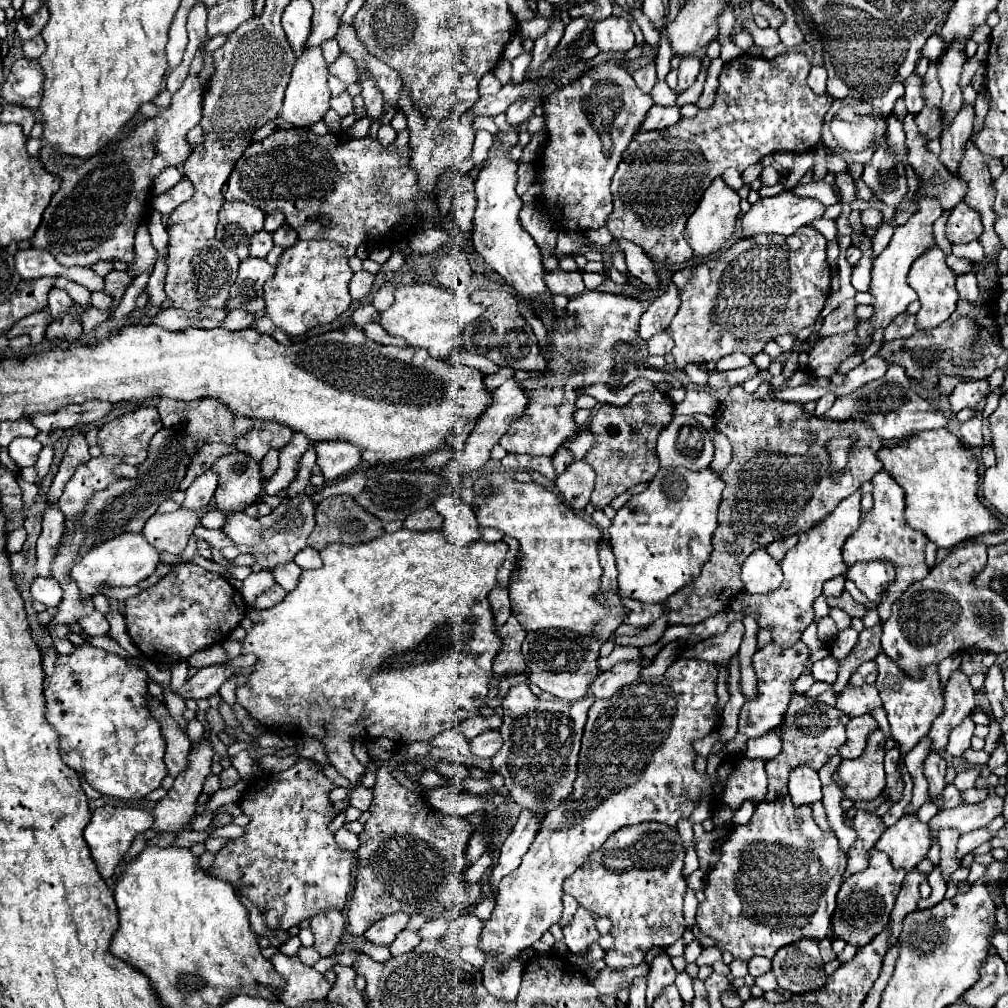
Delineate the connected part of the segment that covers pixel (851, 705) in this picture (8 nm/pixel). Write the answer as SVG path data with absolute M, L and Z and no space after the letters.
M846 685L844 691L838 695L838 709L842 709L844 713L850 713L852 717L856 715L864 715L874 711L876 707L882 707L882 699L878 695L876 685L862 685L862 687L854 687L854 685Z

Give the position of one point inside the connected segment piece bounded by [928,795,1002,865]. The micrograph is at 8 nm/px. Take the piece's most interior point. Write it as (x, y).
(965, 818)

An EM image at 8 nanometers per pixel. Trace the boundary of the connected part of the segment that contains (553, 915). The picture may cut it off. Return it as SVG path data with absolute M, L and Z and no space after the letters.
M678 659L656 683L624 685L608 699L594 699L584 727L574 791L566 803L546 815L542 829L530 845L528 853L522 857L520 867L502 879L496 907L492 917L486 921L486 931L482 931L482 949L486 951L486 957L500 955L500 963L506 963L518 957L522 949L532 947L542 937L542 933L550 929L550 925L558 923L562 917L562 885L566 877L570 877L584 861L588 861L590 855L600 849L616 829L644 821L658 821L676 829L678 821L688 819L698 807L704 791L710 791L710 805L714 809L730 807L736 811L744 801L760 805L766 799L768 777L762 759L748 759L742 755L734 762L726 760L725 764L723 761L716 771L714 783L706 773L702 775L694 769L698 753L694 751L692 743L710 735L712 727L718 725L716 677L716 663Z

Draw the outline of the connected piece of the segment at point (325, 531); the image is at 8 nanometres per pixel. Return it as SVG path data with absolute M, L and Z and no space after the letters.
M334 495L326 497L322 503L316 505L316 527L308 537L308 545L316 551L322 551L330 543L344 543L344 545L354 545L362 541L370 541L374 537L380 537L384 533L382 521L368 513L364 507L360 507L352 497L348 495Z

